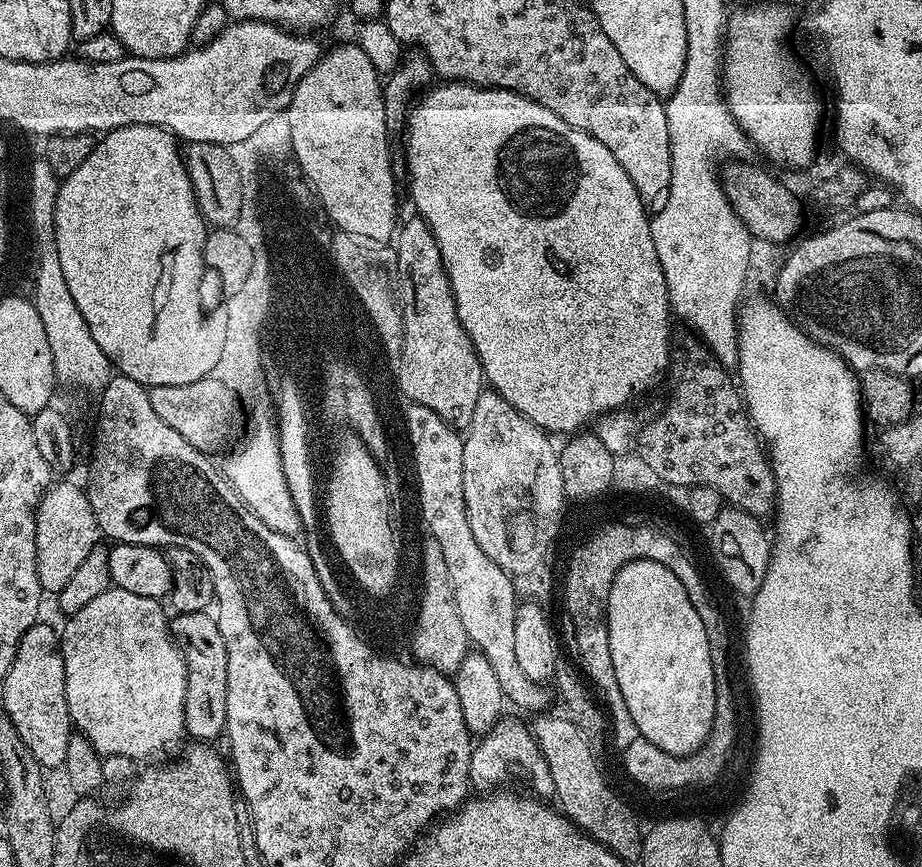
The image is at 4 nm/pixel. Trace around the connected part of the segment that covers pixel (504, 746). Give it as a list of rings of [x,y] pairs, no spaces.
[[[508,714],[490,731],[483,733],[473,747],[468,782],[477,793],[487,794],[501,786],[511,785],[508,784],[511,780],[516,784],[525,784],[529,788],[525,789],[533,797],[552,798],[556,795],[554,778],[550,778],[550,766],[546,766],[546,758],[542,758],[542,750],[532,735],[531,727]]]

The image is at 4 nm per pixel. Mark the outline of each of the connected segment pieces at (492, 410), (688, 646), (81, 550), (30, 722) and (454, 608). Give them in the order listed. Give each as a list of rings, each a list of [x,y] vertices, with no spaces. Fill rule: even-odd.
[[[485,390],[478,394],[478,406],[474,406],[474,418],[468,423],[463,433],[464,449],[462,450],[462,482],[466,498],[466,522],[470,522],[470,531],[478,546],[492,561],[497,564],[508,556],[508,544],[504,544],[504,516],[516,508],[516,504],[536,504],[540,512],[556,512],[556,508],[566,508],[566,489],[564,487],[563,468],[560,463],[560,452],[557,445],[552,445],[553,437],[534,422],[527,420],[502,394]]]
[[[629,559],[612,580],[606,627],[610,658],[614,658],[614,678],[618,678],[622,702],[626,702],[626,710],[630,710],[630,718],[634,718],[640,736],[670,754],[684,756],[688,748],[700,744],[704,732],[708,732],[718,675],[712,661],[710,638],[706,638],[706,626],[702,626],[702,618],[698,618],[698,610],[690,602],[686,586],[682,586],[662,562]]]
[[[53,483],[44,492],[42,502],[36,507],[36,557],[38,558],[38,582],[45,593],[58,594],[66,582],[82,566],[90,550],[98,546],[96,539],[102,533],[94,518],[94,510],[88,501],[87,491],[76,484]]]
[[[37,622],[22,634],[22,642],[18,642],[14,662],[2,682],[4,700],[2,707],[6,714],[10,714],[10,722],[14,722],[14,730],[18,730],[18,738],[30,750],[34,762],[40,764],[41,769],[63,769],[66,762],[66,746],[70,746],[70,738],[74,734],[74,725],[70,718],[70,710],[66,706],[66,682],[64,681],[64,659],[60,653],[60,632],[52,629],[44,622]]]
[[[428,544],[427,596],[424,599],[423,620],[420,620],[419,636],[416,636],[416,652],[423,656],[421,664],[437,668],[445,674],[455,674],[462,666],[462,658],[470,651],[466,626],[458,618],[458,606],[454,602],[454,586],[450,582],[450,570],[446,570],[446,558],[442,558],[442,546]]]

